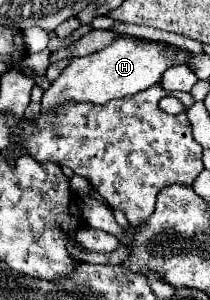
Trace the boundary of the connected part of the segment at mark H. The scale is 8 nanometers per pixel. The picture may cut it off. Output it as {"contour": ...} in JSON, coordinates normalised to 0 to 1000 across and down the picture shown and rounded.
{"contour":[[[548,133],[519,160],[471,167],[433,187],[395,193],[348,193],[329,220],[290,240],[290,253],[243,273],[243,287],[205,307],[195,327],[195,373],[233,380],[243,367],[281,360],[290,347],[329,340],[433,340],[433,347],[510,347],[519,333],[586,327],[586,320],[633,320],[738,273],[767,267],[776,240],[824,220],[824,213],[871,213],[890,200],[890,180],[852,180],[833,200],[805,200],[767,180],[757,147],[643,147],[624,133]]]}

